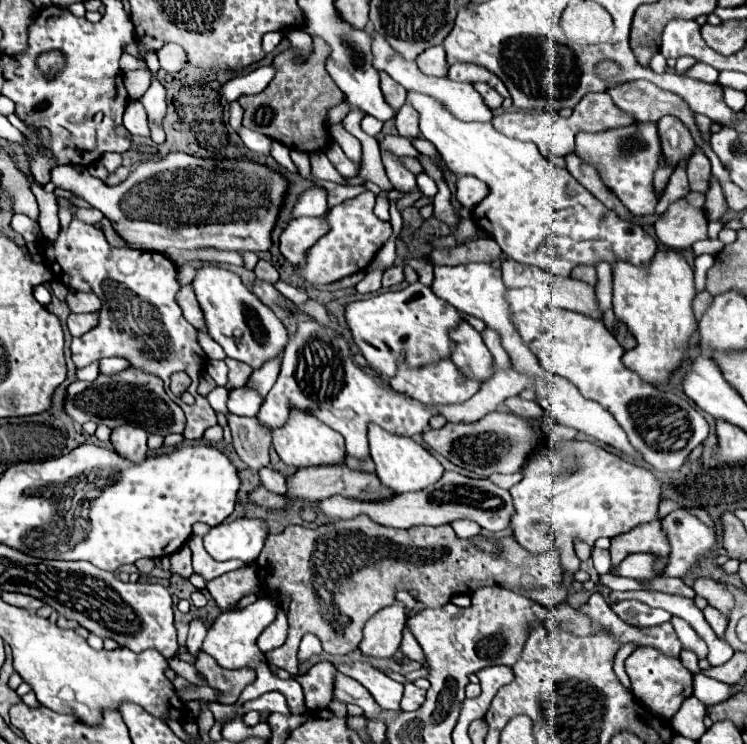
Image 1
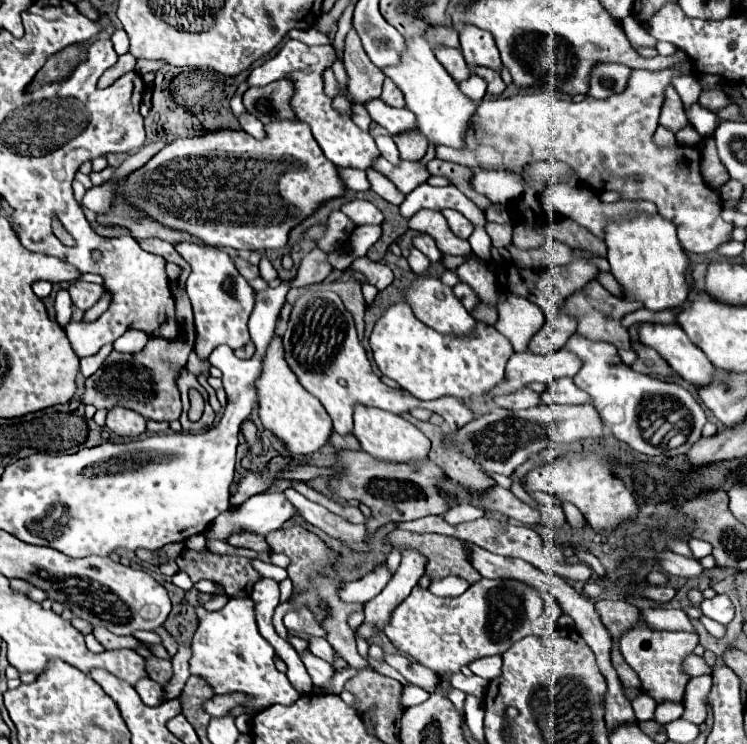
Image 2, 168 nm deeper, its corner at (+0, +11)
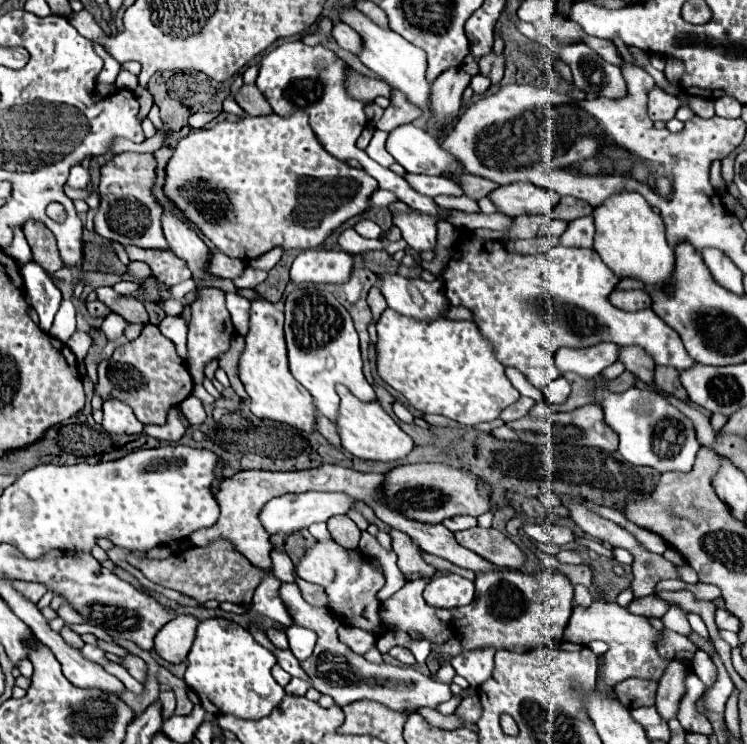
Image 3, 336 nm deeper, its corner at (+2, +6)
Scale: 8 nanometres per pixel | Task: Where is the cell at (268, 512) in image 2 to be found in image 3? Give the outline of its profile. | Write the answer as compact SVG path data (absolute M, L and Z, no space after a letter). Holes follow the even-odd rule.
M302 492L302 494L284 494L266 502L260 512L260 522L270 534L290 534L302 528L308 528L314 522L326 522L334 514L346 514L354 506L354 500L338 492Z

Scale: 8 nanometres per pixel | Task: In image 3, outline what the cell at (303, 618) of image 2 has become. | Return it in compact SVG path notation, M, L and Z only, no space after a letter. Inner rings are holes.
M282 582L280 594L282 594L284 606L288 608L288 614L294 620L294 624L296 626L308 626L310 630L316 632L316 636L318 636L316 654L312 654L308 660L304 660L302 666L308 672L312 686L316 690L320 690L322 694L332 696L338 706L346 706L354 700L368 698L368 700L382 702L392 710L416 710L418 706L434 708L436 704L452 698L450 684L434 682L428 676L416 672L414 668L396 668L390 664L370 664L362 656L354 654L346 644L342 644L338 640L336 630L340 626L340 620L330 610L314 608L308 602L304 602L296 584Z

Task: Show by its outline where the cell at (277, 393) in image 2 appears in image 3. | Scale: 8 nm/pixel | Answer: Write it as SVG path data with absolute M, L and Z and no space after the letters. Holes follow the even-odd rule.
M254 300L250 308L250 332L246 334L246 348L240 356L240 380L250 396L250 410L264 420L278 420L312 434L316 430L314 400L304 386L290 374L284 342L284 312L274 308L268 300Z

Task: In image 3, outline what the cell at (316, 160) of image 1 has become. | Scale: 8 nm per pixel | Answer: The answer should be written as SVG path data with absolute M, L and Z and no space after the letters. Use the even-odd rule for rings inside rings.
M378 188L378 190L374 190L374 192L372 192L370 204L372 204L372 206L388 206L388 204L390 204L390 202L394 202L394 200L398 200L398 198L396 198L392 192Z

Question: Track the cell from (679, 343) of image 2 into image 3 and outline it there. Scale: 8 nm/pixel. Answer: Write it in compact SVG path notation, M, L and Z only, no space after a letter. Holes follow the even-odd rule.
M464 230L460 232L458 238L460 260L448 262L448 270L444 274L446 276L444 288L452 306L466 306L468 310L474 312L480 332L492 340L496 348L496 358L504 366L518 368L536 388L542 390L544 386L548 386L548 382L560 376L560 372L554 366L554 354L558 348L562 346L586 348L602 340L614 342L618 346L640 346L660 366L686 370L696 364L684 350L680 336L668 324L664 324L664 320L658 318L654 310L648 308L642 312L624 312L608 302L608 294L614 290L620 278L614 276L614 272L602 262L596 250L564 248L558 245L561 245L559 238L545 236L544 246L540 252L534 252L532 256L522 256L508 252L496 240L482 240Z

